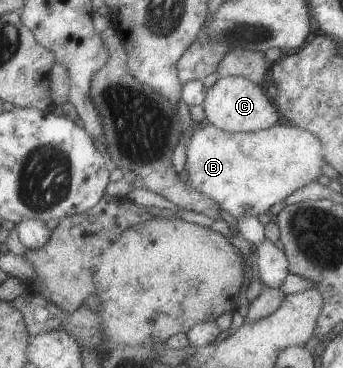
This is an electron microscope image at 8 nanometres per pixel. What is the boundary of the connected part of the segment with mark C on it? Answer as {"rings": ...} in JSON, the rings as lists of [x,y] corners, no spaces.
{"rings":[[[237,76],[219,77],[215,84],[206,90],[202,106],[205,113],[204,122],[227,133],[254,132],[270,128],[281,121],[277,109],[261,92],[260,86]]]}

